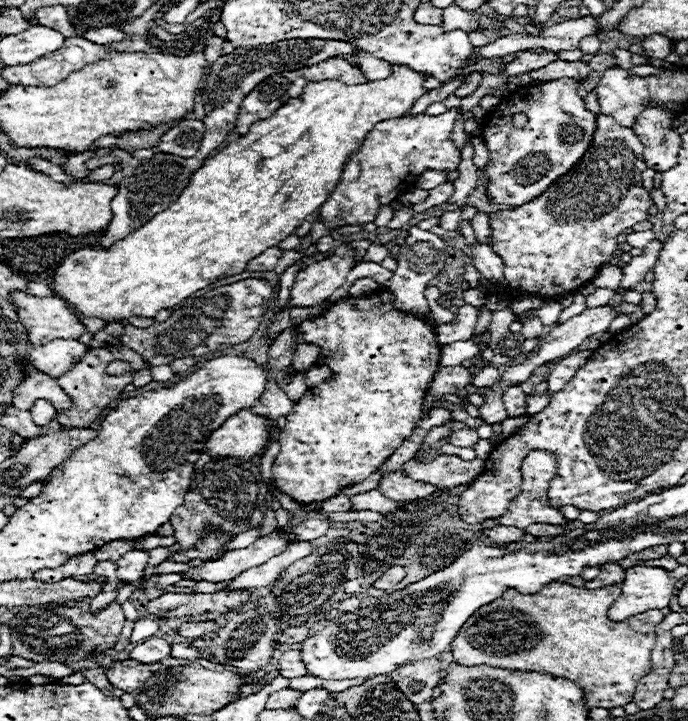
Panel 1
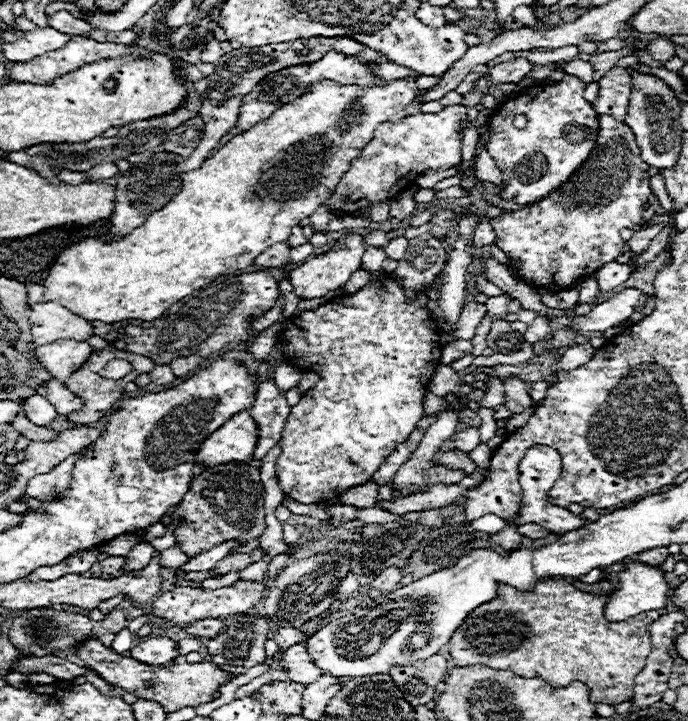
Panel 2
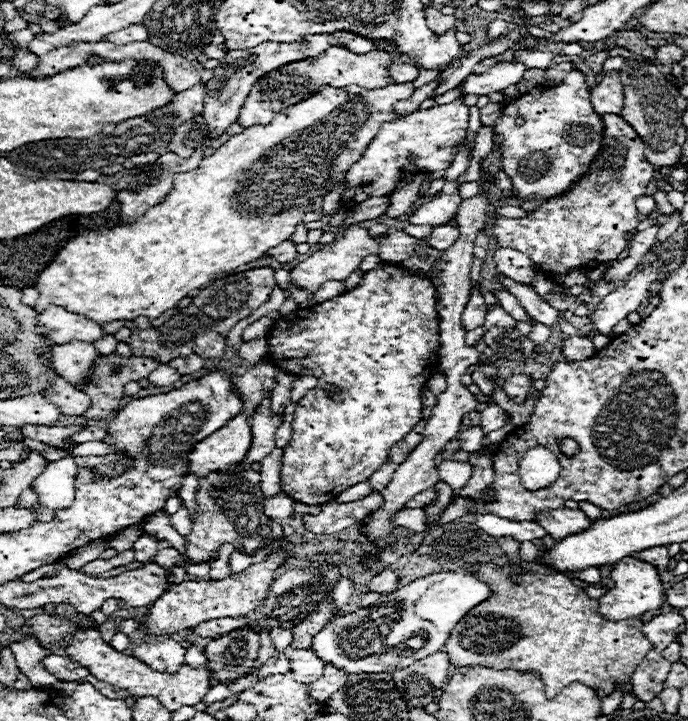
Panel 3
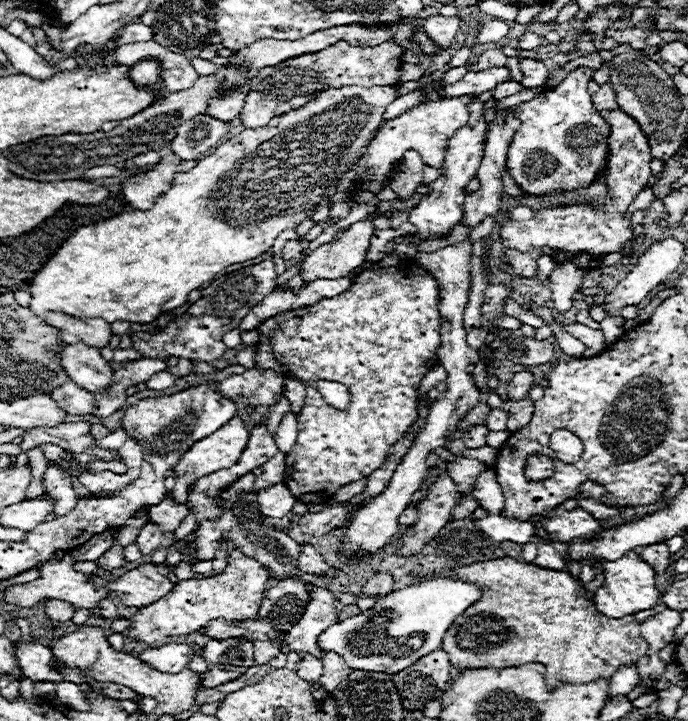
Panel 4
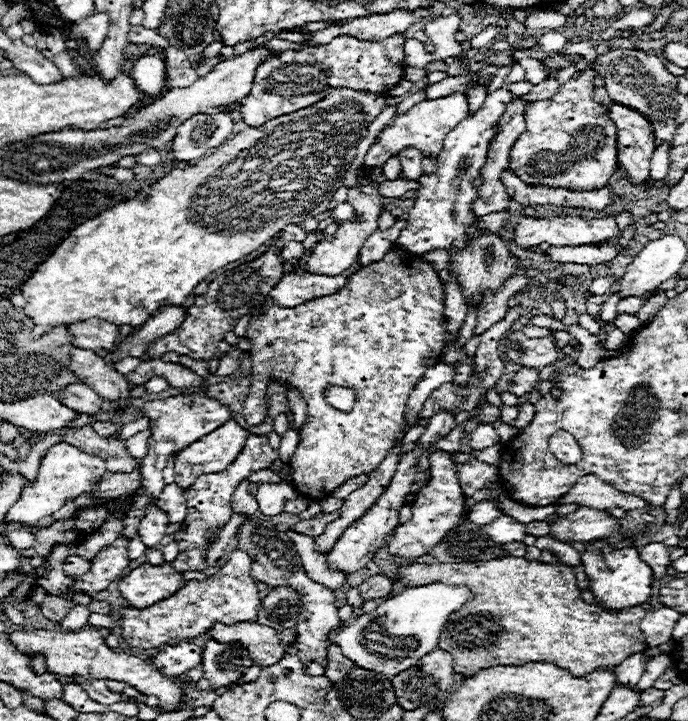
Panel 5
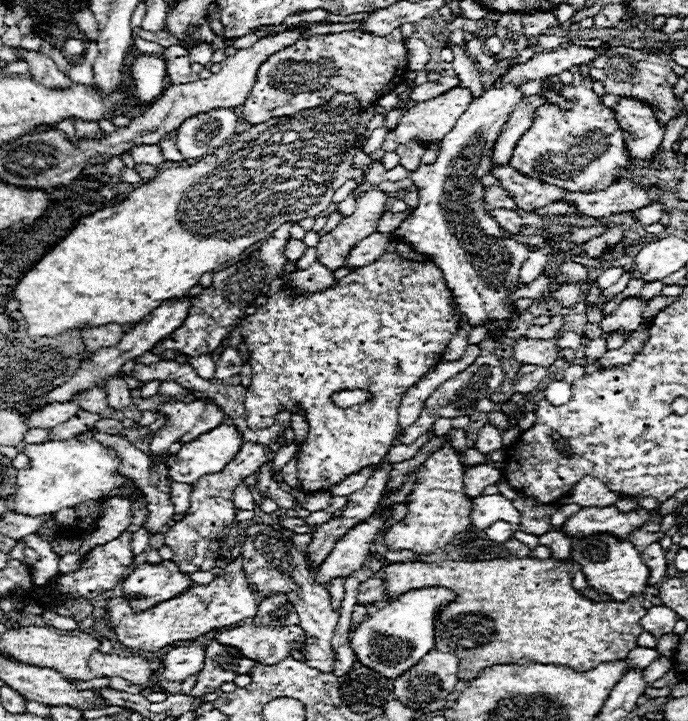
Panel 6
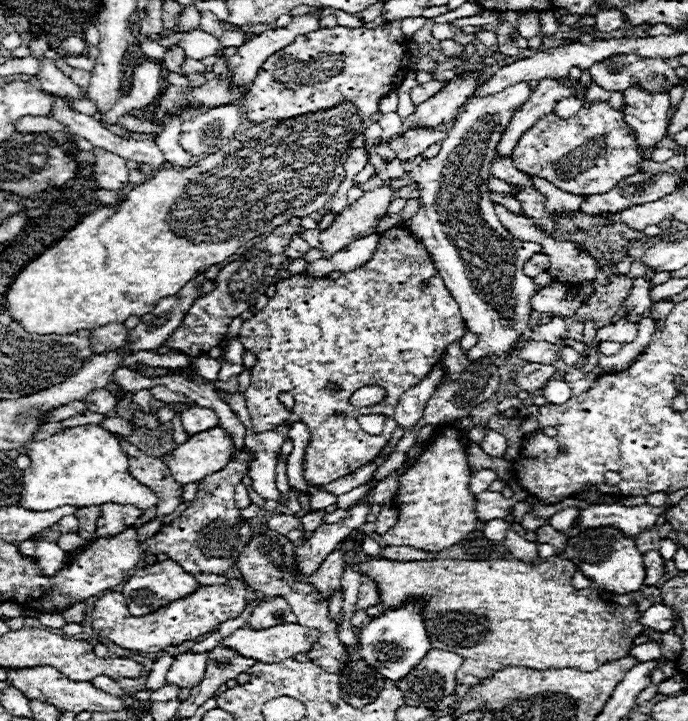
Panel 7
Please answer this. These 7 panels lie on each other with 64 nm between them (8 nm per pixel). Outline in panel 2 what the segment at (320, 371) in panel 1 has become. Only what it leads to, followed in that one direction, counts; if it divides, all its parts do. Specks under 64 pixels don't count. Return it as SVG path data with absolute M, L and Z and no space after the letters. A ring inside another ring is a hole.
M304 372L304 374L302 374L302 378L300 378L300 382L298 382L298 388L300 388L300 392L304 394L306 390L314 388L318 380L320 380L320 376L318 376L318 374L314 374L314 372Z

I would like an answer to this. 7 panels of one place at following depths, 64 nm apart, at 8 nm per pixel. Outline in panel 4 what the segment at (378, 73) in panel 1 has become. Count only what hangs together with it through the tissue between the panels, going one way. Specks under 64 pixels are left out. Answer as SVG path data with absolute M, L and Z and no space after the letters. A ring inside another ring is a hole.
M402 62L400 66L400 82L410 82L410 80L420 80L424 76L424 70L420 66L414 64L406 64Z

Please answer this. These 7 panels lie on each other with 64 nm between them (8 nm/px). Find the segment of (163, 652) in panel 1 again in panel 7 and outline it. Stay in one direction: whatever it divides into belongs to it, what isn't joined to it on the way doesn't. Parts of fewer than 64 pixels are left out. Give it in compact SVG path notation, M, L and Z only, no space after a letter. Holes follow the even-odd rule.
M178 654L166 674L166 682L178 684L180 688L194 688L194 684L198 684L198 680L202 680L206 672L206 662L206 654Z

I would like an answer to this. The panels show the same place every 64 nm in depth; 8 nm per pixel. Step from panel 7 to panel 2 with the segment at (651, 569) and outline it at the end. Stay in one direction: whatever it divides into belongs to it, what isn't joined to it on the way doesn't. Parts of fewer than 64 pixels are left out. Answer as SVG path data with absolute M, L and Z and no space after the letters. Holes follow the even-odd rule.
M652 548L650 552L638 552L638 556L630 556L630 558L632 560L638 560L638 562L660 566L668 556L670 556L668 554L668 548Z

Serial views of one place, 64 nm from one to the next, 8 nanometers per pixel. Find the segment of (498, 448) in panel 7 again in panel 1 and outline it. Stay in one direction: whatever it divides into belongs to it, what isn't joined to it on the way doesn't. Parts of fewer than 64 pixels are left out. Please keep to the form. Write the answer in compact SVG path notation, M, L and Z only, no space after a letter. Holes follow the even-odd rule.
M468 428L468 430L456 430L448 436L448 442L458 446L458 448L472 448L476 442L478 442L478 434L474 428Z

